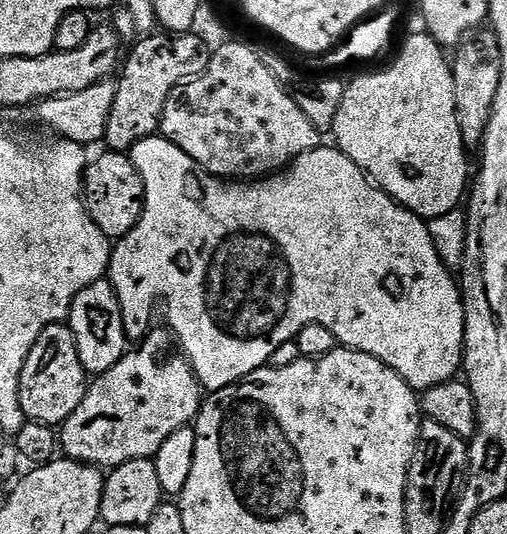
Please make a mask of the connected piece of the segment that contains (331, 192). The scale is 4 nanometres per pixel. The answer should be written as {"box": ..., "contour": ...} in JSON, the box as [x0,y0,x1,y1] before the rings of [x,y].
{"box":[107,135,464,391],"contour":[[[162,135],[142,139],[130,151],[134,167],[144,180],[144,210],[142,219],[127,233],[115,242],[112,250],[112,262],[108,265],[107,280],[111,281],[118,299],[122,303],[124,326],[129,338],[136,339],[148,329],[156,308],[164,304],[164,317],[170,328],[180,340],[183,356],[192,365],[197,379],[205,390],[215,391],[242,381],[254,371],[265,368],[271,355],[282,343],[296,340],[296,336],[310,323],[326,327],[341,346],[356,349],[371,357],[376,357],[383,365],[389,365],[397,375],[412,389],[423,391],[451,381],[461,372],[464,359],[464,301],[460,298],[460,287],[457,278],[447,269],[445,258],[436,249],[434,239],[428,230],[428,221],[412,213],[377,187],[368,174],[363,173],[350,158],[335,147],[321,147],[302,154],[287,169],[281,169],[259,179],[221,179],[213,177],[182,147],[170,143]]]}

